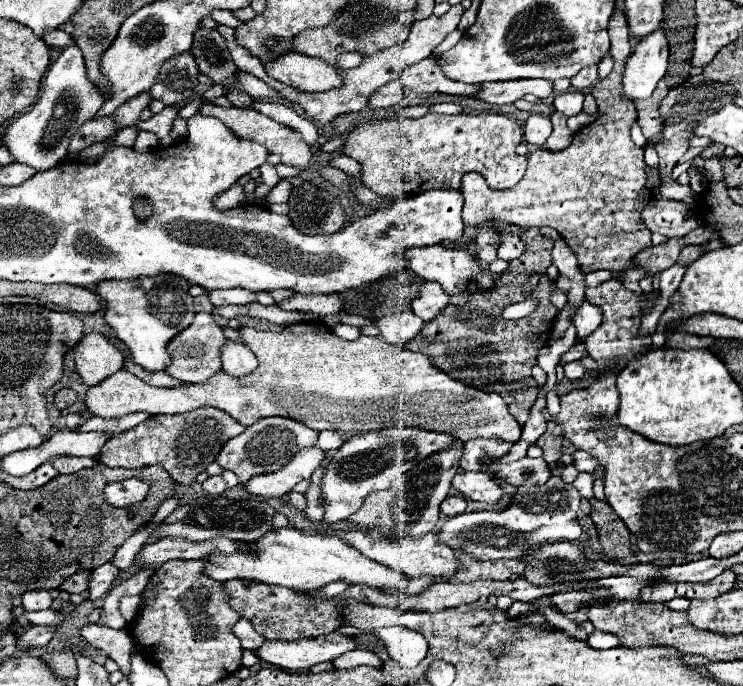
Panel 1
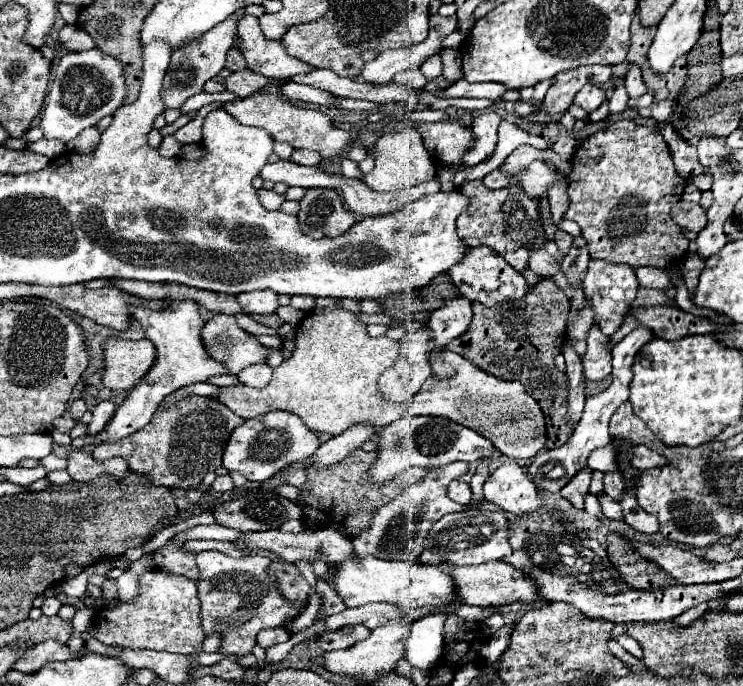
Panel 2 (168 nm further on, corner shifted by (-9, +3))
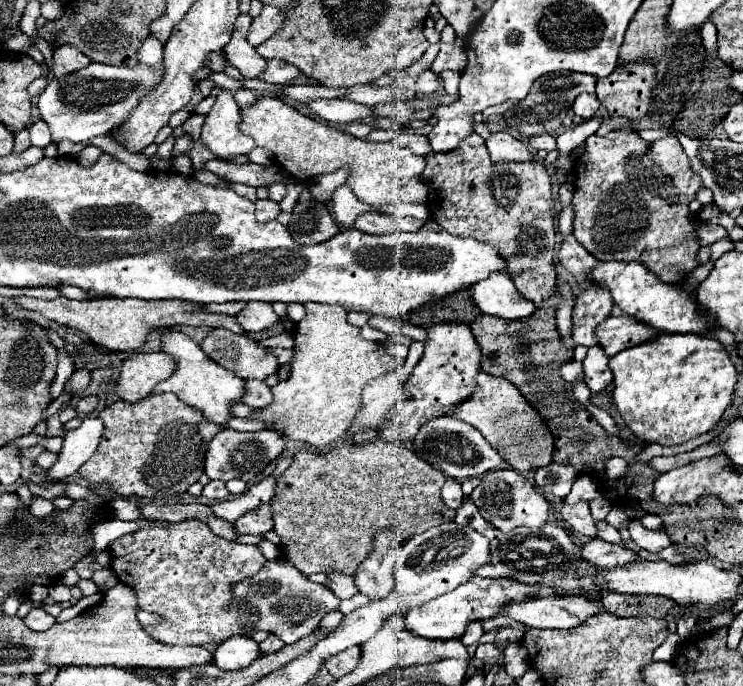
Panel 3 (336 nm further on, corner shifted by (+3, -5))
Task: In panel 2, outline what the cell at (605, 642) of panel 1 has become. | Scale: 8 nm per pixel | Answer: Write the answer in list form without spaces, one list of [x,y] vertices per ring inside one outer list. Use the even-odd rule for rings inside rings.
[[[618,635],[616,641],[618,641],[618,643],[620,643],[620,645],[630,653],[630,655],[642,659],[642,649],[640,649],[640,645],[638,645],[632,637],[628,637],[628,635]]]

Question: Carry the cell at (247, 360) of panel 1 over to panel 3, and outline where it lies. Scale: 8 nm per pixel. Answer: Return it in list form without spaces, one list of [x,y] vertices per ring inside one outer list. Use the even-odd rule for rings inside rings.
[[[248,379],[246,381],[246,395],[244,403],[250,407],[266,407],[272,403],[272,391],[264,381]]]

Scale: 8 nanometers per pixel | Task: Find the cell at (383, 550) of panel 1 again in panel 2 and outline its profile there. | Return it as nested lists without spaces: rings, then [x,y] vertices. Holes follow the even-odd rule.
[[[488,561],[488,563],[480,563],[480,565],[460,565],[460,567],[440,563],[436,567],[452,577],[452,581],[454,581],[456,589],[460,589],[460,597],[466,605],[490,607],[490,605],[506,605],[506,603],[514,603],[514,601],[520,601],[520,603],[540,601],[536,585],[530,579],[526,579],[524,573],[520,573],[518,569],[514,569],[512,565],[508,565],[504,561]]]

